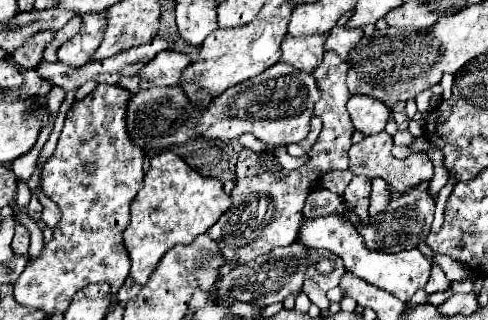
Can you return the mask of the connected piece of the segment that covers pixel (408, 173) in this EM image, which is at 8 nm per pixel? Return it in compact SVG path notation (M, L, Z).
M379 132L375 136L365 136L359 144L353 144L351 150L349 150L349 158L351 158L351 166L347 170L333 170L333 172L327 172L327 176L323 178L323 186L335 194L343 194L345 188L349 186L349 182L355 178L355 176L367 176L367 178L383 178L397 194L405 194L407 190L423 184L423 182L429 182L433 178L433 162L427 158L427 154L411 154L409 158L405 160L397 160L393 154L391 154L391 148L393 148L393 138L387 134L387 132Z

